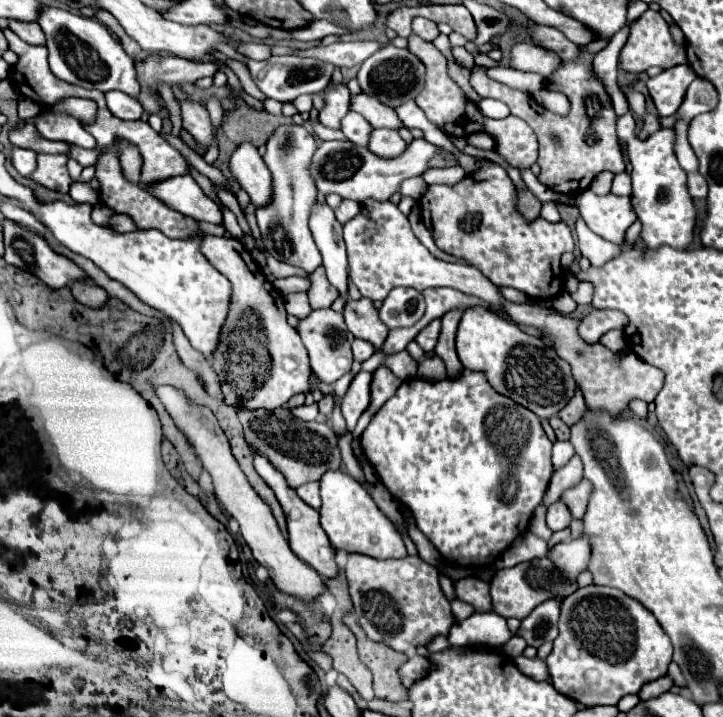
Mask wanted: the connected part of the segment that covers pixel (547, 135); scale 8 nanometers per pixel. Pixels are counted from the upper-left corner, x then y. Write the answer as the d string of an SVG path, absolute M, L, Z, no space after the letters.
M581 48L581 54L573 62L563 62L557 72L553 72L551 82L561 88L571 100L571 112L567 116L557 116L543 106L539 106L531 94L513 90L501 82L495 82L487 76L485 66L473 66L471 70L471 86L477 90L481 98L497 98L505 102L513 116L523 118L539 138L539 160L541 166L539 180L555 192L569 194L569 186L577 186L577 182L591 182L599 172L623 172L625 162L619 148L619 138L615 134L617 114L609 96L603 92L603 86L589 76L589 62L593 54L587 54Z

